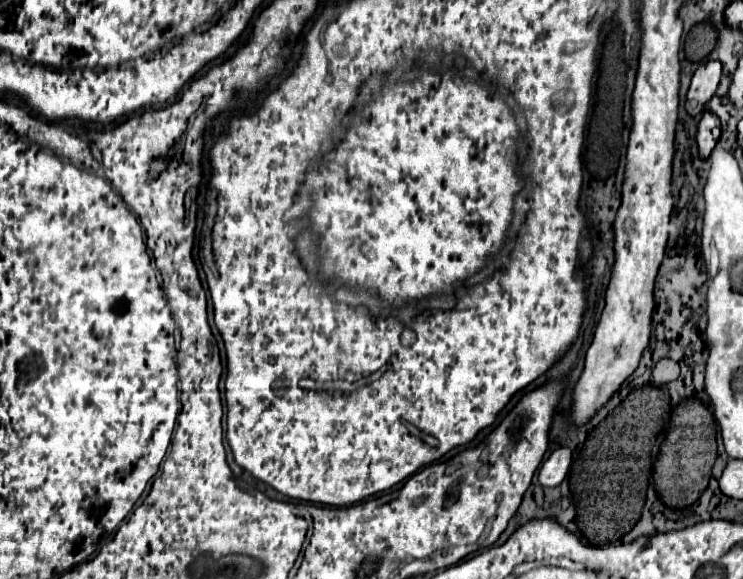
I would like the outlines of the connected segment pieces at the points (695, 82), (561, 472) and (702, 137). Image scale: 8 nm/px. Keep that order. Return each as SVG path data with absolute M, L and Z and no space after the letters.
M706 59L700 63L692 77L692 85L688 89L686 111L694 117L704 111L704 105L714 97L722 77L722 63L714 59Z
M560 447L556 449L540 467L538 471L538 481L544 487L556 487L564 481L564 477L568 475L572 463L572 451L568 447Z
M704 111L698 123L698 137L696 137L702 159L710 157L718 139L720 139L720 119L716 119L716 115L712 115L710 111Z

